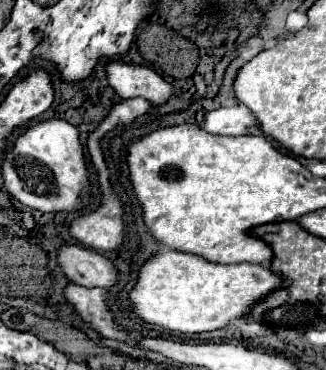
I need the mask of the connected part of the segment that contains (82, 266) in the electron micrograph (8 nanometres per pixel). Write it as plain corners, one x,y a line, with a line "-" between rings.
64,245
58,251
58,265
66,273
68,279
76,281
82,287
100,287
114,289
118,279
118,269
104,255
78,245

